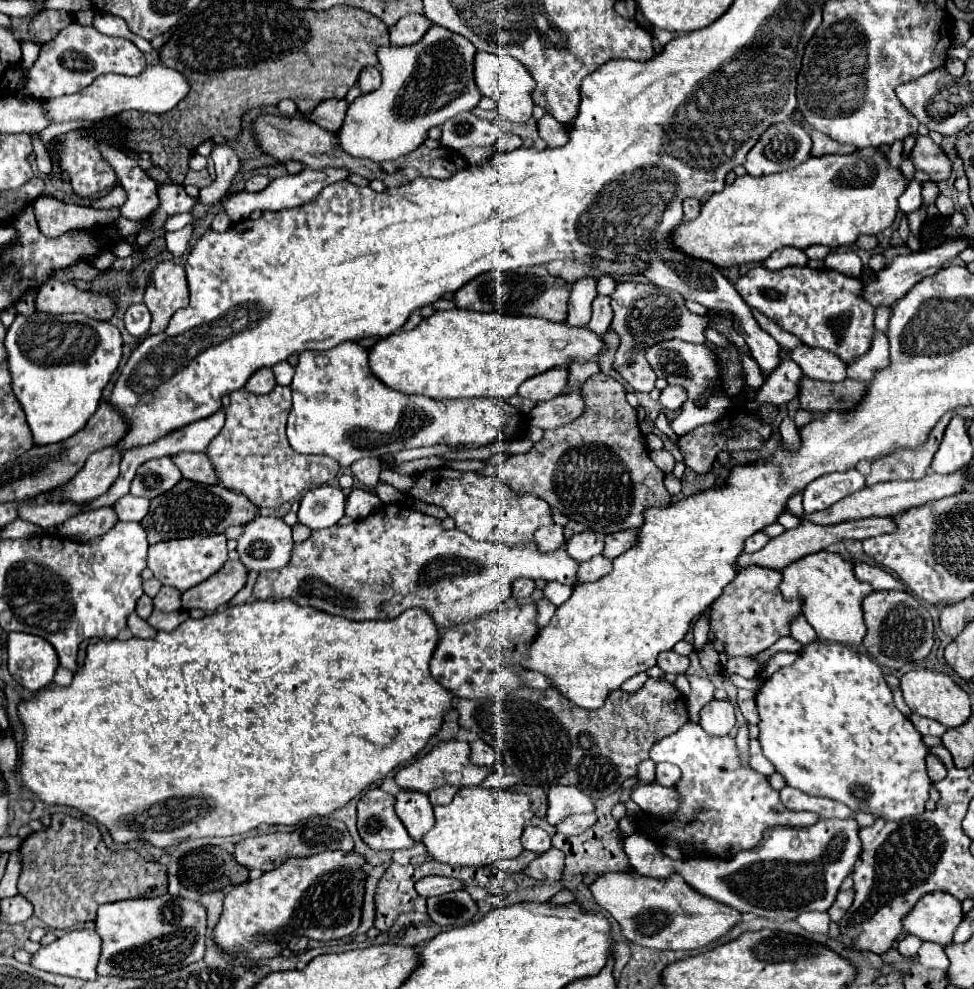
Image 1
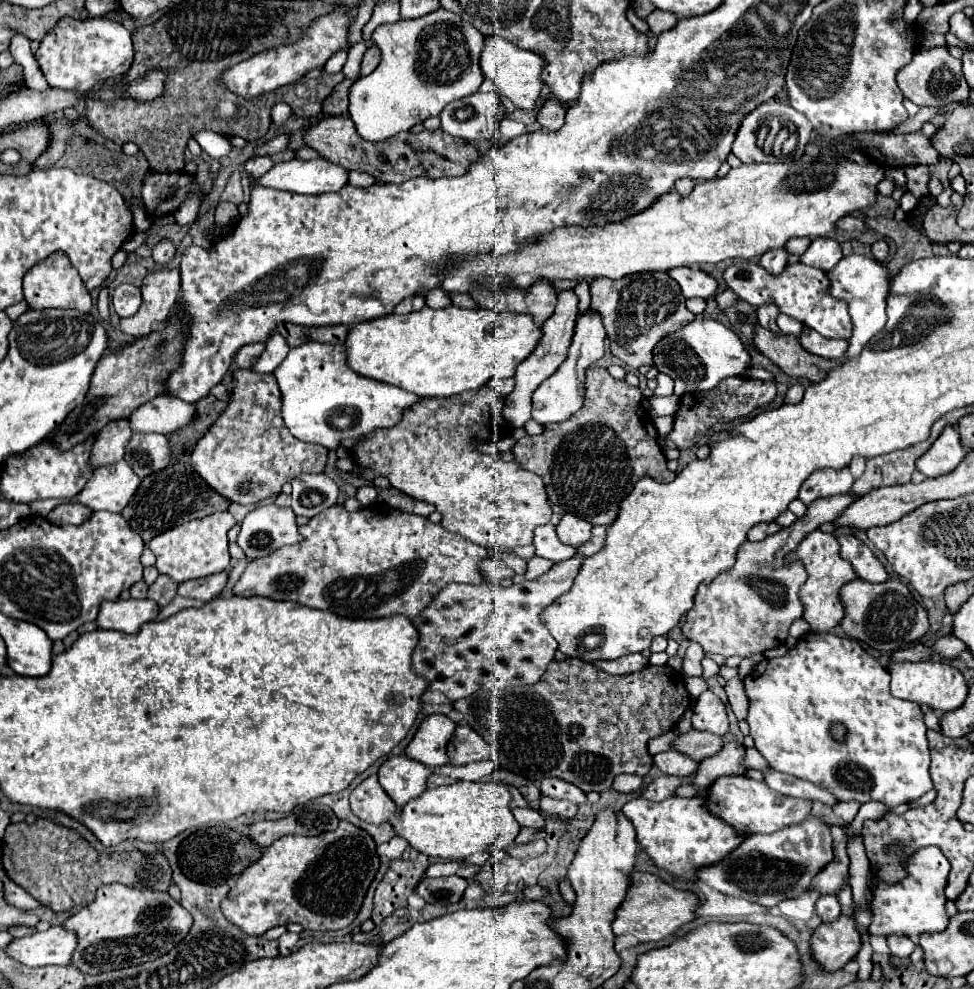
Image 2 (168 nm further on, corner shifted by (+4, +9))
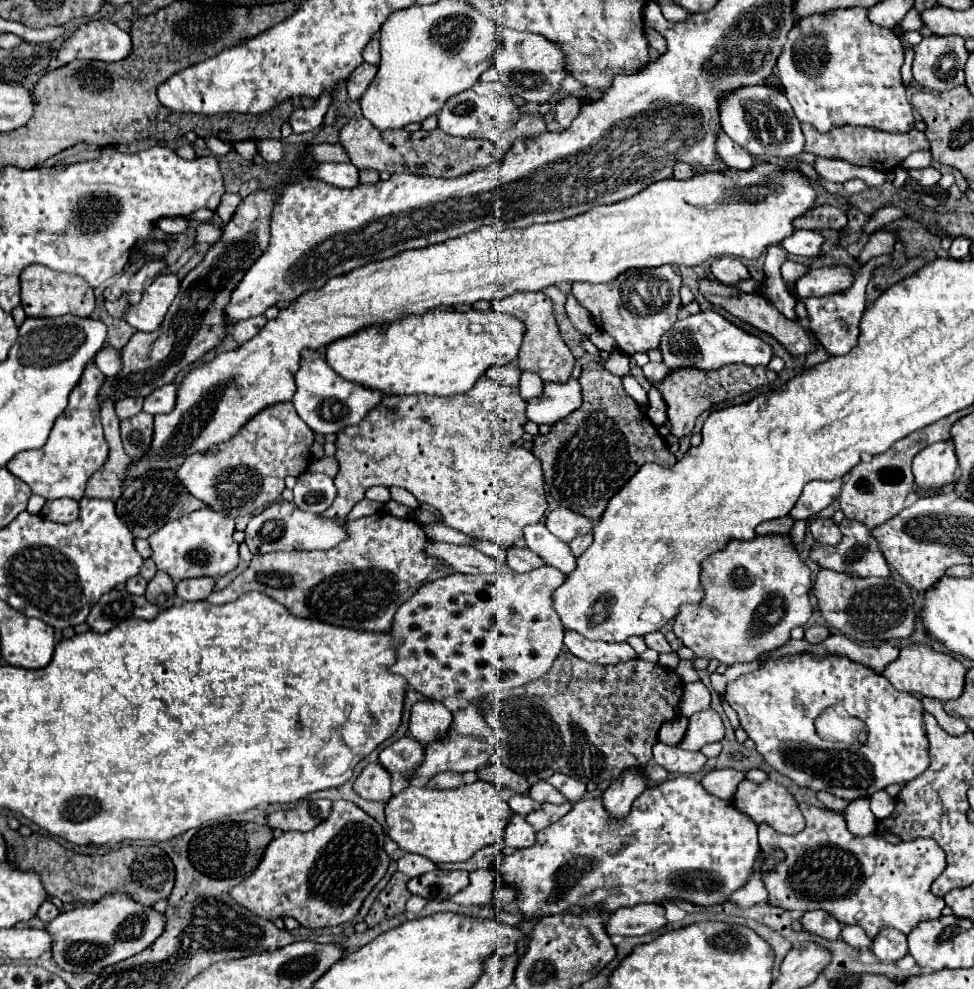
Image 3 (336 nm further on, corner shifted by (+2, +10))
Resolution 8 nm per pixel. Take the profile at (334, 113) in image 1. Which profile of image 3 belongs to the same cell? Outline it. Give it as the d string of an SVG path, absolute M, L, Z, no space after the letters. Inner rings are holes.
M362 63L358 65L352 75L348 77L348 97L352 101L358 101L362 97L362 93L368 89L368 85L372 83L374 75L376 75L376 65L368 65L368 63Z

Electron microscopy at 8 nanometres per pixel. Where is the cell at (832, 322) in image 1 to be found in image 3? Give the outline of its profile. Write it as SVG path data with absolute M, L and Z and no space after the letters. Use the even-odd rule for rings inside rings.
M722 257L722 259L716 259L712 265L712 275L724 283L724 285L736 285L738 281L744 281L744 279L750 279L750 271L746 269L746 265L742 265L738 259L734 257Z

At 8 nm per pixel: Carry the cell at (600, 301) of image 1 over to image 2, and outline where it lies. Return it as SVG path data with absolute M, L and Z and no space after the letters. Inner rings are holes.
M586 310L578 316L574 338L568 350L568 358L562 362L562 366L552 374L552 378L546 378L532 394L532 420L540 424L552 424L562 422L570 418L574 412L578 412L584 404L584 382L586 382L586 368L600 360L604 356L604 338L606 330L602 326L600 316L594 310Z

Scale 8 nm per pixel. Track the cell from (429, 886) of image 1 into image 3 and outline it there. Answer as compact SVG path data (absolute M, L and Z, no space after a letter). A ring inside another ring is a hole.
M500 843L488 845L488 847L480 849L478 853L474 853L468 861L462 861L462 863L444 863L444 865L438 865L438 869L442 869L442 871L456 871L456 869L476 871L476 869L488 869L500 851L502 851Z

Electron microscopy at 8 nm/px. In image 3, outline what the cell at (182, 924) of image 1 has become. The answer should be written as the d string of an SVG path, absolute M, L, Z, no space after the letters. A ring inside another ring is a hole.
M108 893L100 901L60 913L46 929L56 937L54 961L70 973L96 973L148 949L166 929L166 915L134 901L128 893Z

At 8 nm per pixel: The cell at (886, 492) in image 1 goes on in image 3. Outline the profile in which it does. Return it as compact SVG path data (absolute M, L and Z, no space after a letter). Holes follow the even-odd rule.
M770 533L760 535L750 541L730 541L724 553L716 553L716 557L708 557L702 565L702 585L704 585L704 601L698 605L684 605L674 619L674 633L686 647L694 651L696 657L718 659L724 665L754 661L756 655L764 651L778 649L790 639L790 631L798 625L806 625L812 615L810 607L810 569L802 561L798 549L794 547L790 535Z

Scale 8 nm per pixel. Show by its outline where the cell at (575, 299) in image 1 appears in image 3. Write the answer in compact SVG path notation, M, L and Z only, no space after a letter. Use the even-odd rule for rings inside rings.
M524 371L522 377L520 377L520 395L522 399L532 399L536 395L542 393L542 379L538 373L532 373L532 371Z

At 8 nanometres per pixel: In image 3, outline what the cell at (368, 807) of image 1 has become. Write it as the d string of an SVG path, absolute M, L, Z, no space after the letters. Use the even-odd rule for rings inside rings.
M380 763L368 765L368 767L360 773L360 777L356 779L354 791L356 791L362 799L366 799L366 801L386 803L386 801L392 797L388 771L384 771L384 767L380 767Z

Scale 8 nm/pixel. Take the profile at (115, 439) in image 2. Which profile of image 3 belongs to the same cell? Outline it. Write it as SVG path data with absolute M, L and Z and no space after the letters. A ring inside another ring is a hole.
M126 397L116 403L116 415L120 421L132 419L138 411L142 411L142 397Z

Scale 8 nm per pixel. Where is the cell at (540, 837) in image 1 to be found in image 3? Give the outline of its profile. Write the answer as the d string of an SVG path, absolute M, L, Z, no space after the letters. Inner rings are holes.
M518 793L510 797L508 805L510 805L510 809L512 809L514 813L518 813L518 815L528 815L528 813L538 811L538 809L542 807L540 803L536 803L536 801L530 799L528 795L518 795Z

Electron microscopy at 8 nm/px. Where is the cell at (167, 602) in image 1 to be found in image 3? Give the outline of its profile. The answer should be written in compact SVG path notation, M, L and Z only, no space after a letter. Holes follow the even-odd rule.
M158 571L158 573L154 575L154 579L148 581L146 597L148 597L148 601L150 601L152 605L156 605L158 609L164 611L164 609L168 609L168 607L174 605L176 585L174 585L174 581L172 581L166 573Z

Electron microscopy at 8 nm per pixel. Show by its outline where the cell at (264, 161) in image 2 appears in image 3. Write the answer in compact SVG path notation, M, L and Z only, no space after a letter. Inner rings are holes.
M264 139L264 141L258 141L256 147L258 147L258 155L268 163L276 163L282 159L282 141Z

